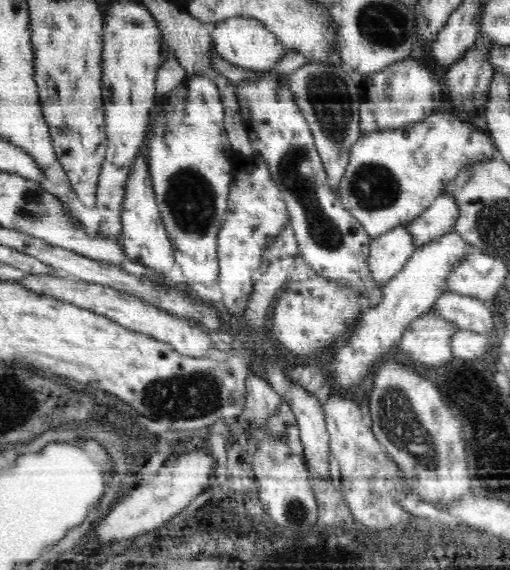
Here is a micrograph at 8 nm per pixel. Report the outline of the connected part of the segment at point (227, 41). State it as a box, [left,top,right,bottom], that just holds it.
[211,16,287,73]

